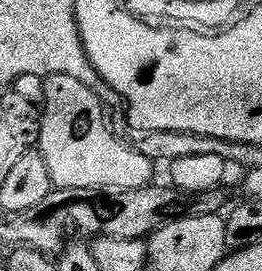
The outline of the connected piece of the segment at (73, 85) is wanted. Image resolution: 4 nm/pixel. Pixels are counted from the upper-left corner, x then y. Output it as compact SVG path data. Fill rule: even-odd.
M51 76L45 81L45 103L41 112L41 134L39 150L51 170L54 189L59 188L118 188L135 190L148 188L154 183L154 161L146 158L140 147L124 144L113 133L109 120L105 117L102 97L95 95L83 82L66 76Z

